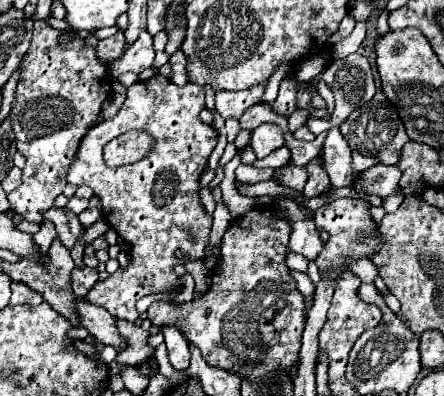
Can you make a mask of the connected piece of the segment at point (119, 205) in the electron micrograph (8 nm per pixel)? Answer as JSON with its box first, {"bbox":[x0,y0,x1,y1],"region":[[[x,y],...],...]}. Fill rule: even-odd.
{"bbox":[67,75,217,321],"region":[[[155,75],[145,83],[135,83],[127,89],[127,99],[119,113],[113,119],[105,119],[83,137],[77,157],[67,173],[67,181],[75,187],[87,185],[93,189],[93,193],[103,203],[103,219],[109,221],[109,225],[117,231],[119,237],[123,237],[129,245],[129,265],[121,267],[117,273],[109,275],[103,281],[97,281],[89,293],[83,297],[93,305],[105,307],[115,319],[125,321],[137,321],[139,311],[135,309],[135,303],[151,293],[173,293],[183,289],[181,279],[175,275],[173,267],[183,263],[183,259],[203,259],[205,247],[209,243],[211,223],[213,219],[207,215],[207,211],[201,205],[199,199],[199,179],[207,171],[207,161],[211,151],[217,145],[217,131],[211,125],[205,125],[199,121],[199,113],[205,107],[205,91],[201,85],[187,83],[185,87],[177,87],[169,77]],[[131,129],[147,129],[149,137],[155,139],[155,145],[151,151],[139,159],[133,165],[123,167],[107,167],[103,163],[103,145],[111,139],[119,137],[119,133],[131,131]]]}

